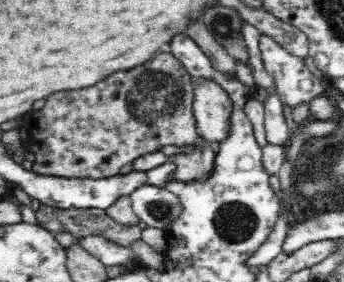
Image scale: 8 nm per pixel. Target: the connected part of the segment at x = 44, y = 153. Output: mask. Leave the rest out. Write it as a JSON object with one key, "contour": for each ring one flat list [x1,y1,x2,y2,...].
{"contour":[[162,49,153,53,153,56,143,62,143,64,137,65,133,69,127,69,126,71,114,72,111,76,101,80,89,88,81,88,79,90,61,91,53,96,47,98,45,106,41,110,30,111,26,113,24,118,23,127,27,130,26,141,29,146,29,151,34,155,32,170,39,174,47,174,51,176,60,176,63,178,91,178,97,180,99,178,111,178,111,176,121,176,121,168,127,164,127,162,133,162,139,156,145,156,147,153,152,153,160,146,173,146,182,147,199,140,199,132,196,126,195,116,192,111,192,102,194,101,194,85,193,77,187,72,184,64,175,58,169,49]]}

